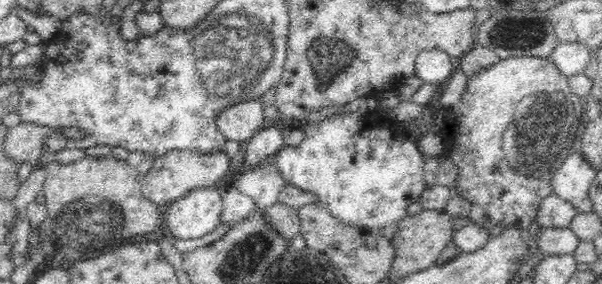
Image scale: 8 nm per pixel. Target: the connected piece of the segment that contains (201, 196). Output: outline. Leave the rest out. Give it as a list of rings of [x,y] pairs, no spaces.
[[[215,183],[191,190],[164,209],[164,223],[173,238],[201,238],[221,224],[223,193],[217,188]]]

